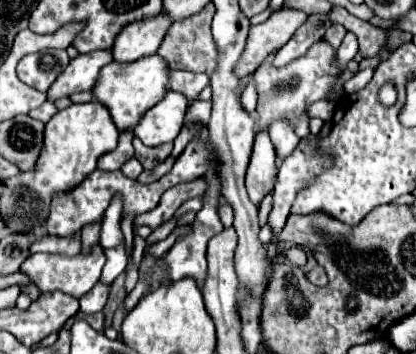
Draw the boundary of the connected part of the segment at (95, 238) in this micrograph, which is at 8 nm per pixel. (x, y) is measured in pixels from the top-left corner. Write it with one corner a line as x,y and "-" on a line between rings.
95,223
86,226
81,233
81,249
91,249
93,243
99,243
101,224

